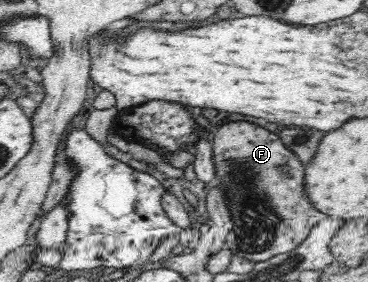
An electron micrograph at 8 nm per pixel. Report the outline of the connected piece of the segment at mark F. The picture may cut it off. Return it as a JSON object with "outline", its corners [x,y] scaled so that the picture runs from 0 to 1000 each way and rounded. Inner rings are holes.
{"outline":[[[628,433],[590,457],[573,486],[573,507],[573,557],[584,578],[584,635],[576,656],[611,684],[617,741],[633,784],[633,809],[617,833],[609,879],[620,879],[633,904],[704,933],[793,890],[837,840],[842,816],[889,766],[867,752],[842,713],[826,642],[832,585],[793,532],[780,532],[780,518],[753,475],[698,440]]]}

